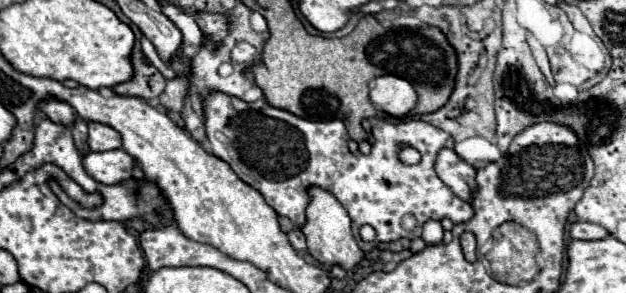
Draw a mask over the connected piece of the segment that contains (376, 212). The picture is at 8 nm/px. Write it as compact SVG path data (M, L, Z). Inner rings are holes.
M212 92L206 96L206 108L204 108L204 116L206 116L206 136L212 144L212 152L214 156L222 158L224 162L230 164L230 168L240 174L240 178L250 184L252 188L256 188L264 198L266 204L270 204L270 208L274 208L274 212L278 216L286 216L290 218L296 226L302 227L306 222L305 209L308 204L308 194L306 188L308 186L322 186L324 190L328 190L330 194L334 194L338 198L338 202L344 206L344 210L348 212L348 216L352 218L352 230L356 236L358 246L364 252L370 252L372 248L376 248L378 242L392 242L398 238L420 238L422 234L422 224L432 218L432 220L440 220L440 218L450 218L454 224L466 222L472 218L474 210L468 202L460 200L434 172L434 160L440 148L452 148L454 140L450 134L446 134L444 130L422 122L422 120L406 120L406 122L386 122L386 120L378 120L373 126L371 134L375 135L375 142L372 144L372 152L368 156L364 154L352 154L348 150L347 143L349 136L342 120L330 120L330 122L312 122L312 120L302 120L286 110L268 106L266 100L258 100L258 102L242 102L240 98L232 98L220 92ZM404 146L412 146L422 154L420 164L416 166L408 166L404 164L398 154ZM412 214L416 218L416 228L412 232L408 232L402 226L404 216ZM370 224L376 230L376 240L374 242L364 242L358 234L360 226Z

